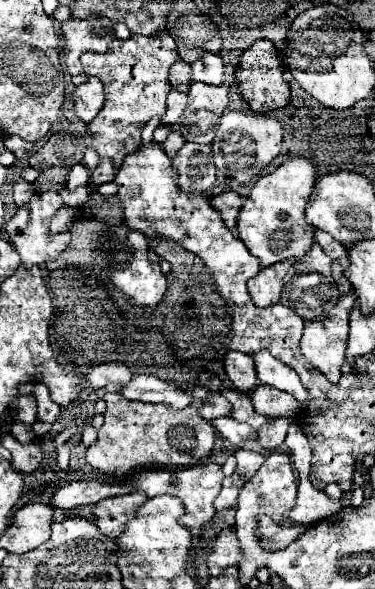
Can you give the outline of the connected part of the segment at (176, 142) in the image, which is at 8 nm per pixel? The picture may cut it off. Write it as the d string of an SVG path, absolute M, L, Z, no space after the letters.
M173 130L169 136L167 136L167 140L161 144L163 146L163 150L173 158L177 152L179 152L179 148L185 144L185 140L183 140L183 136L177 132L177 130Z

